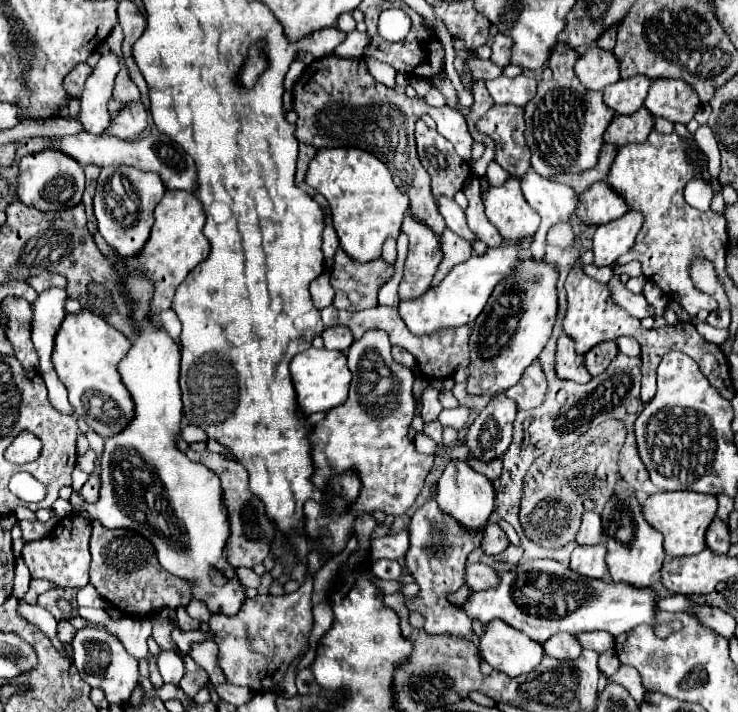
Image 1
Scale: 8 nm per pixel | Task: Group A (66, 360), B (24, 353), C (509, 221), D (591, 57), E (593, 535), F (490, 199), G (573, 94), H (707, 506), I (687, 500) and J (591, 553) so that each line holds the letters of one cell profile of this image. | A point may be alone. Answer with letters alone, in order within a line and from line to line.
A
B
C F
D
E
G
H I
J

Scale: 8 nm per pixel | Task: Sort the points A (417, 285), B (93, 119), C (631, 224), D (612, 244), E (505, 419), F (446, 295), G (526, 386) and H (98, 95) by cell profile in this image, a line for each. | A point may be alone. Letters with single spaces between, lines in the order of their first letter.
A
B H
C D
E
F
G

